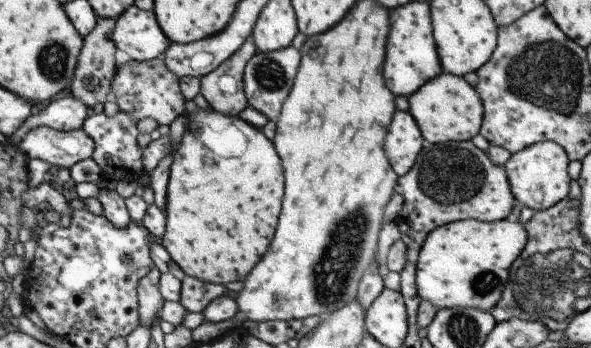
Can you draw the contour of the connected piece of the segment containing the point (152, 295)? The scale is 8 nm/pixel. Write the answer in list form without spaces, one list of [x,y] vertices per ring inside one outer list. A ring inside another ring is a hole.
[[[151,269],[137,282],[135,290],[139,324],[148,327],[148,330],[164,302],[158,288],[159,274],[158,269]]]

